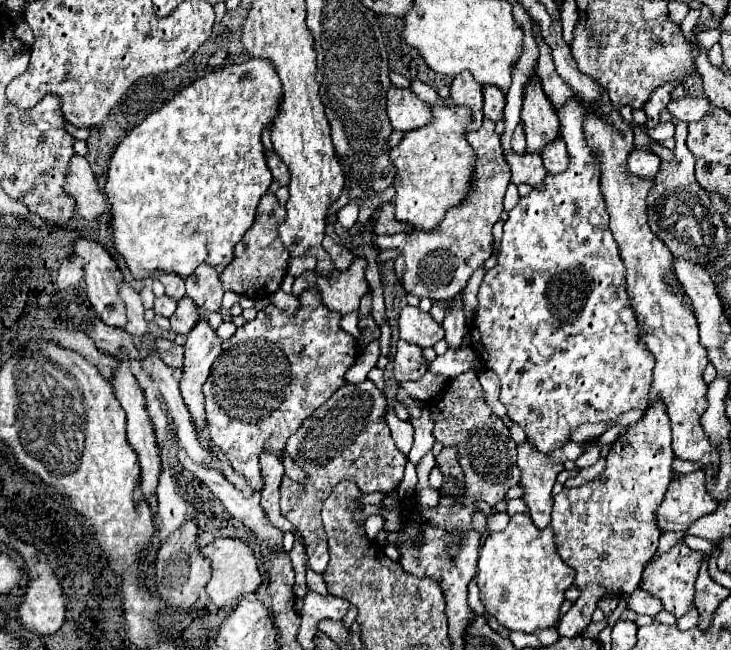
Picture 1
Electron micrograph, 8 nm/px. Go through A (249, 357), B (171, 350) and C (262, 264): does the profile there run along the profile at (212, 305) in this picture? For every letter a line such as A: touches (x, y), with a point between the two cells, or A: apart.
A: apart
B: apart
C: touches (220, 283)

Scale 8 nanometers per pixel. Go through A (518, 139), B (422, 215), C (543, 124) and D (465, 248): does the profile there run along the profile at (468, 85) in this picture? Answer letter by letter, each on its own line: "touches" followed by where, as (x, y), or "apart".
A: apart
B: touches (468, 110)
C: apart
D: touches (477, 128)

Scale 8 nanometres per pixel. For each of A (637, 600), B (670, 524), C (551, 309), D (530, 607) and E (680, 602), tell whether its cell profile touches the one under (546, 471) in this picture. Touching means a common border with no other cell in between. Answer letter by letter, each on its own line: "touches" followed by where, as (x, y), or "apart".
A: apart
B: apart
C: touches (538, 449)
D: touches (535, 524)
E: apart

